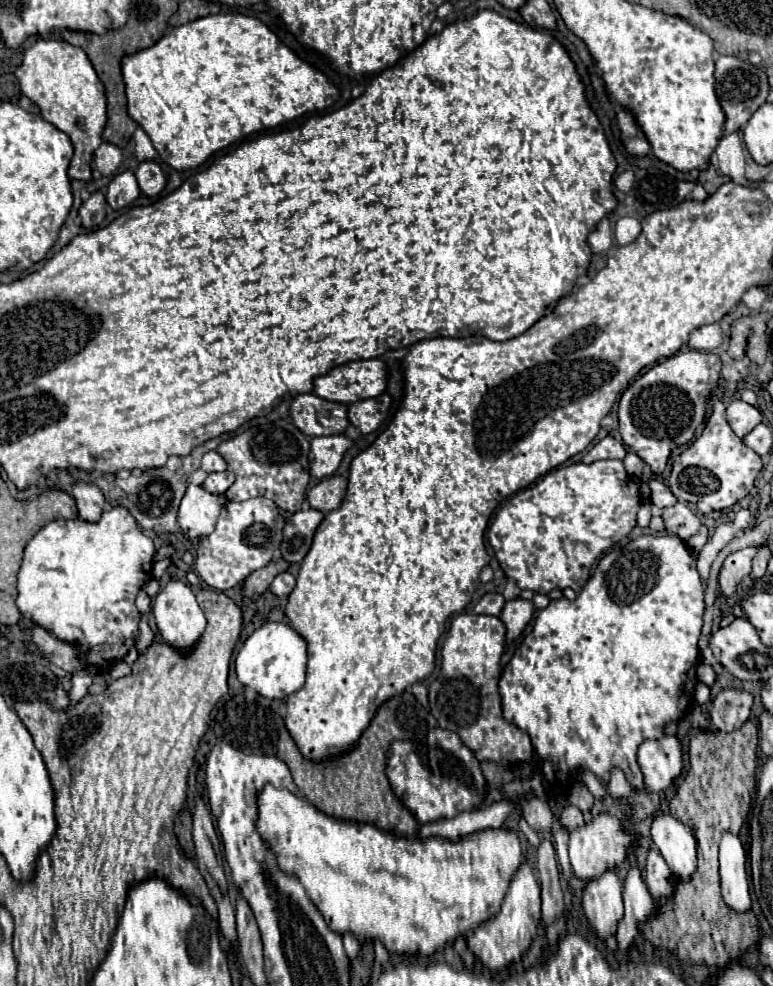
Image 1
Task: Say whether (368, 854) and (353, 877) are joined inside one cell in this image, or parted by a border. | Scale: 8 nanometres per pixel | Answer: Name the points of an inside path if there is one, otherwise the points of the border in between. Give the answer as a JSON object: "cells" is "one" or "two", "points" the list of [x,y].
{"cells":"one","points":[[359,864]]}

